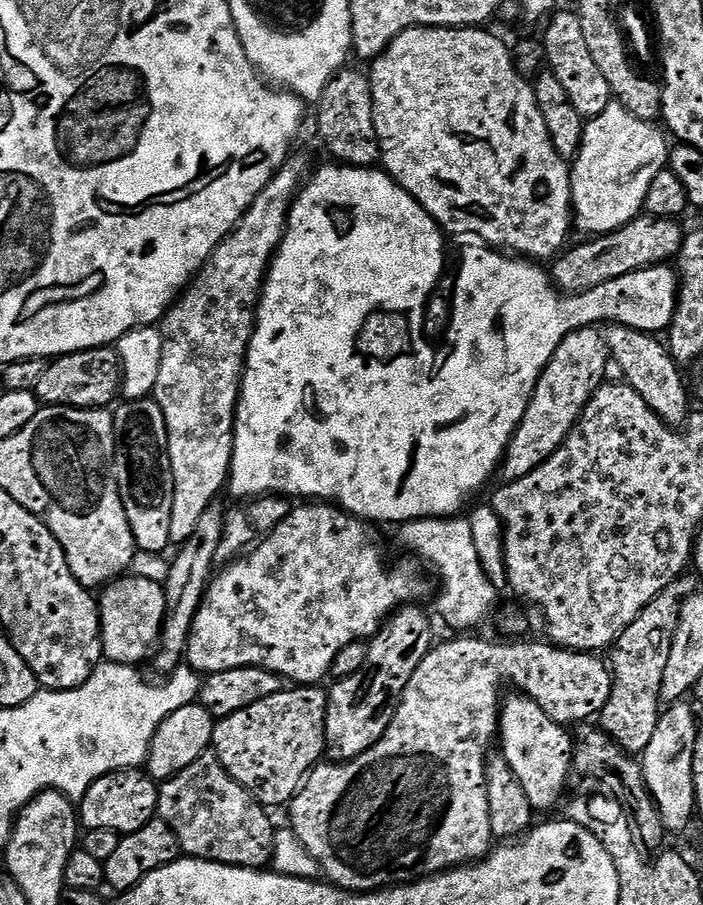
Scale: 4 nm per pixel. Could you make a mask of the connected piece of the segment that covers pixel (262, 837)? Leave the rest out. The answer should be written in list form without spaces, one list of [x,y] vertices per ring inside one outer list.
[[[215,751],[203,752],[193,764],[186,766],[186,770],[163,781],[159,785],[154,808],[159,819],[168,823],[171,835],[175,837],[175,843],[185,857],[193,860],[213,860],[215,864],[229,864],[235,868],[264,870],[271,865],[268,863],[276,852],[276,828],[268,817],[271,815],[263,804],[257,804],[256,799],[241,784],[230,778],[226,766],[222,766]]]

